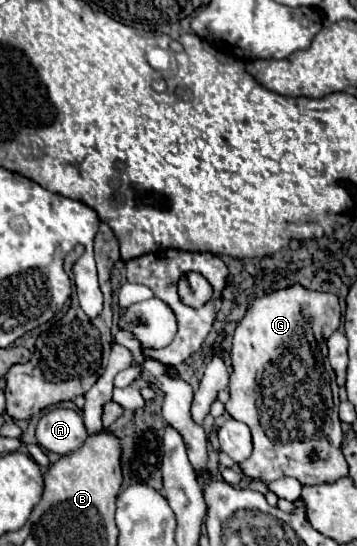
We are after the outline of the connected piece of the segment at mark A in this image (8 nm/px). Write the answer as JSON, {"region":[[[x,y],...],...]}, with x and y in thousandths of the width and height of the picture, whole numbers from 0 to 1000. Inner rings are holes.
{"region":[[[160,745],[137,749],[109,767],[98,800],[115,822],[160,833],[193,833],[238,811],[244,789],[227,756],[216,756],[210,749]]]}

